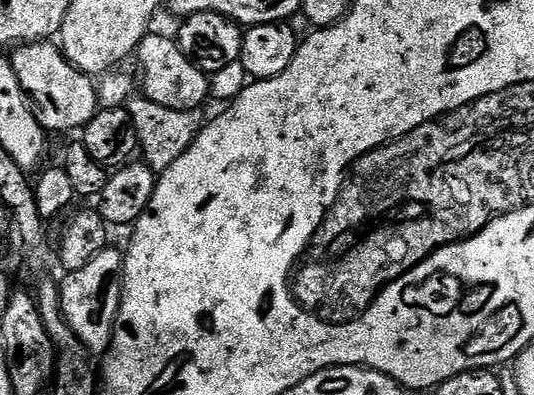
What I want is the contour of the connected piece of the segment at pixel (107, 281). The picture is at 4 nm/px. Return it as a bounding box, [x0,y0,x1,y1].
[59,247,123,355]

